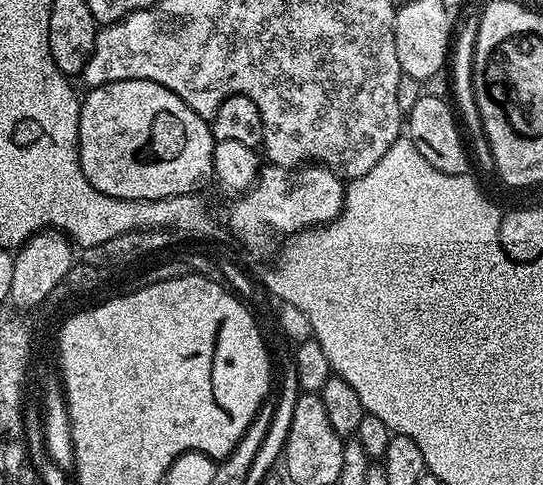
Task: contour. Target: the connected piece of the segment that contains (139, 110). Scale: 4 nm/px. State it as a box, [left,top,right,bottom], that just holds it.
[78,79,216,199]

